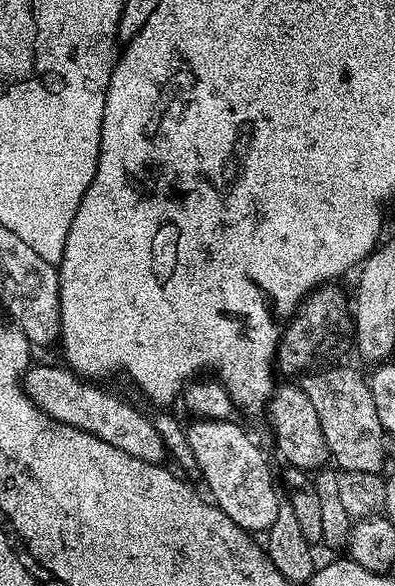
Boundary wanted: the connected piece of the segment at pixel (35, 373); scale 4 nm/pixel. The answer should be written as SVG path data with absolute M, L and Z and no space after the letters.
M34 364L23 377L23 388L33 404L53 421L81 429L111 443L112 446L149 465L162 465L169 457L167 445L152 420L133 406L95 386L66 366Z

